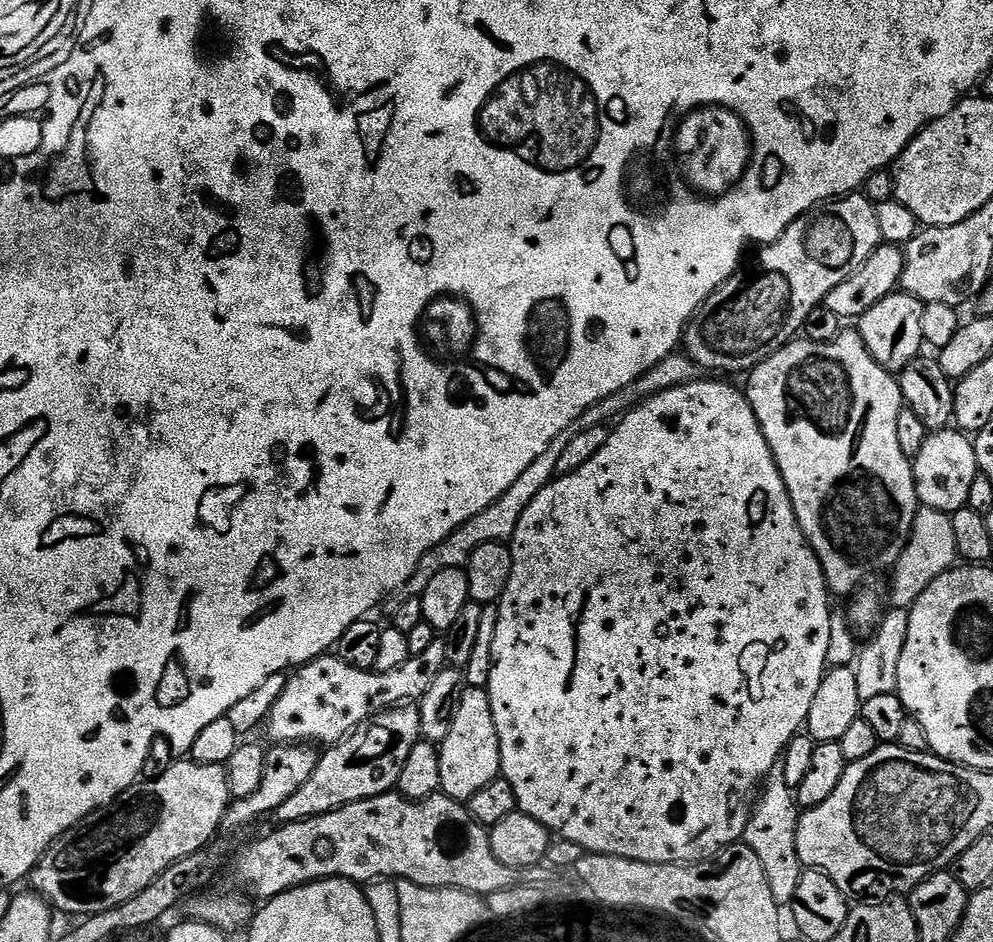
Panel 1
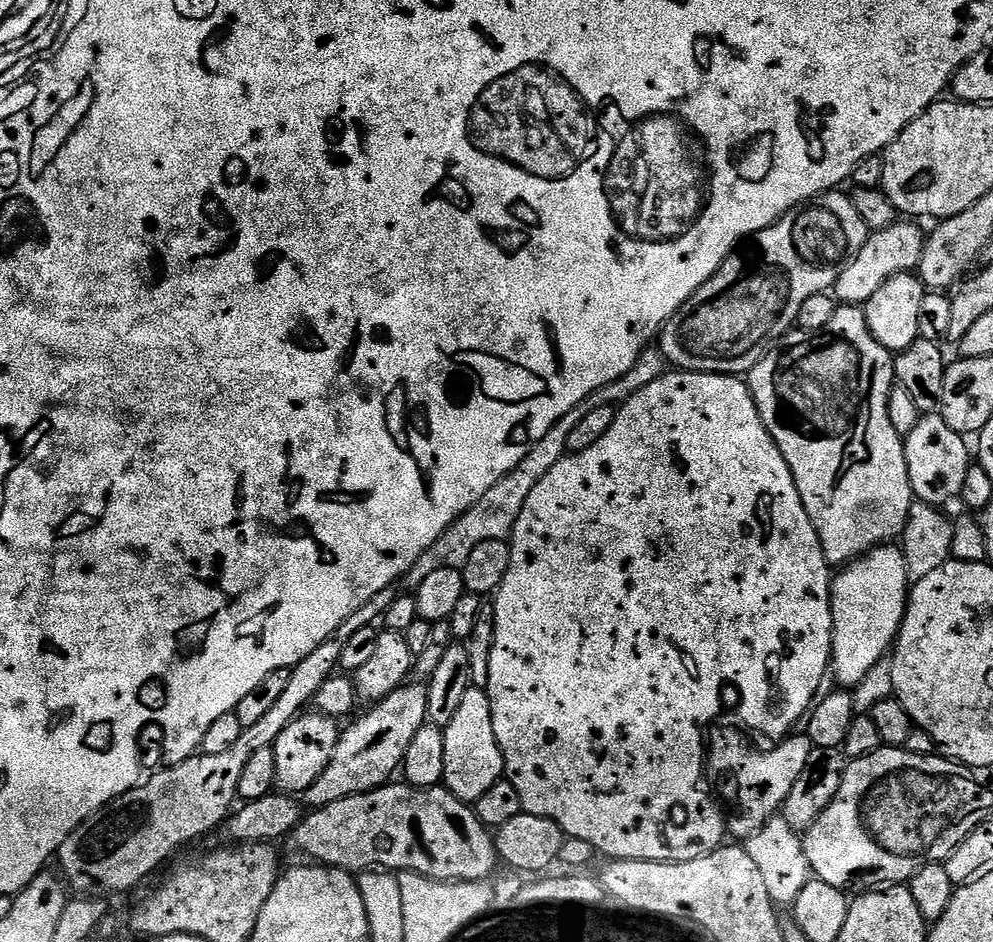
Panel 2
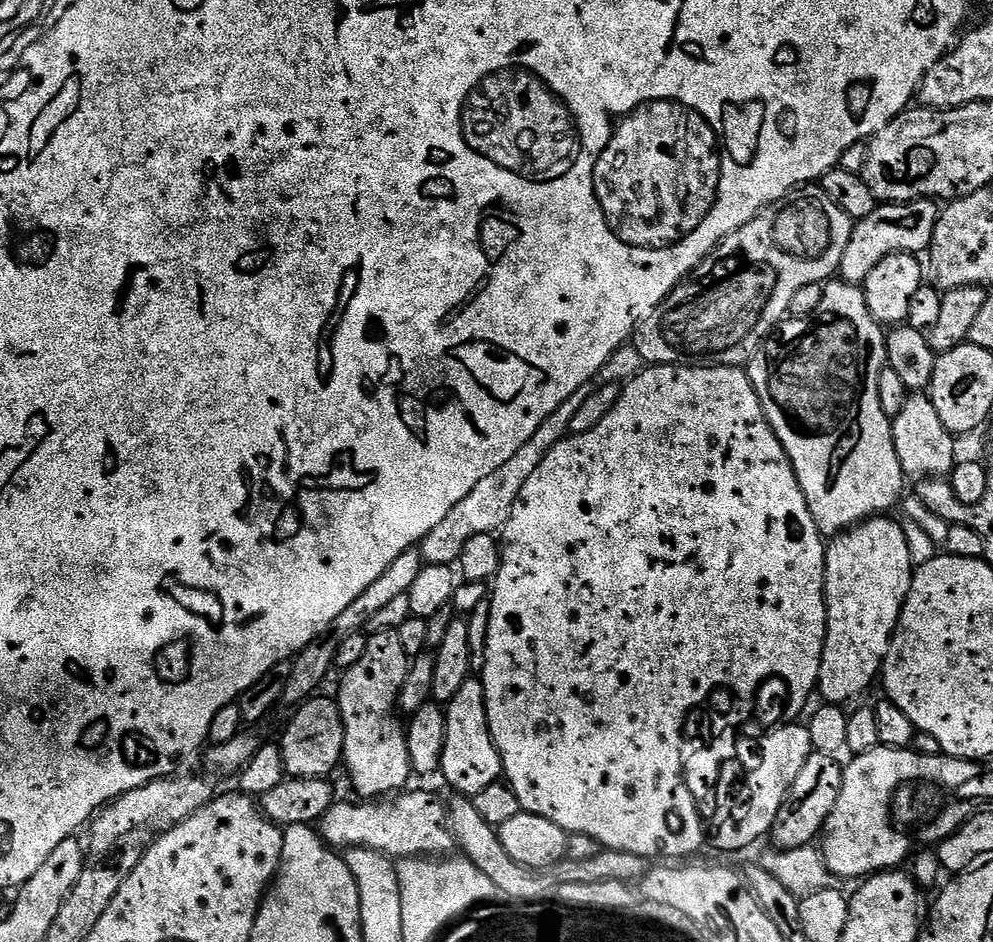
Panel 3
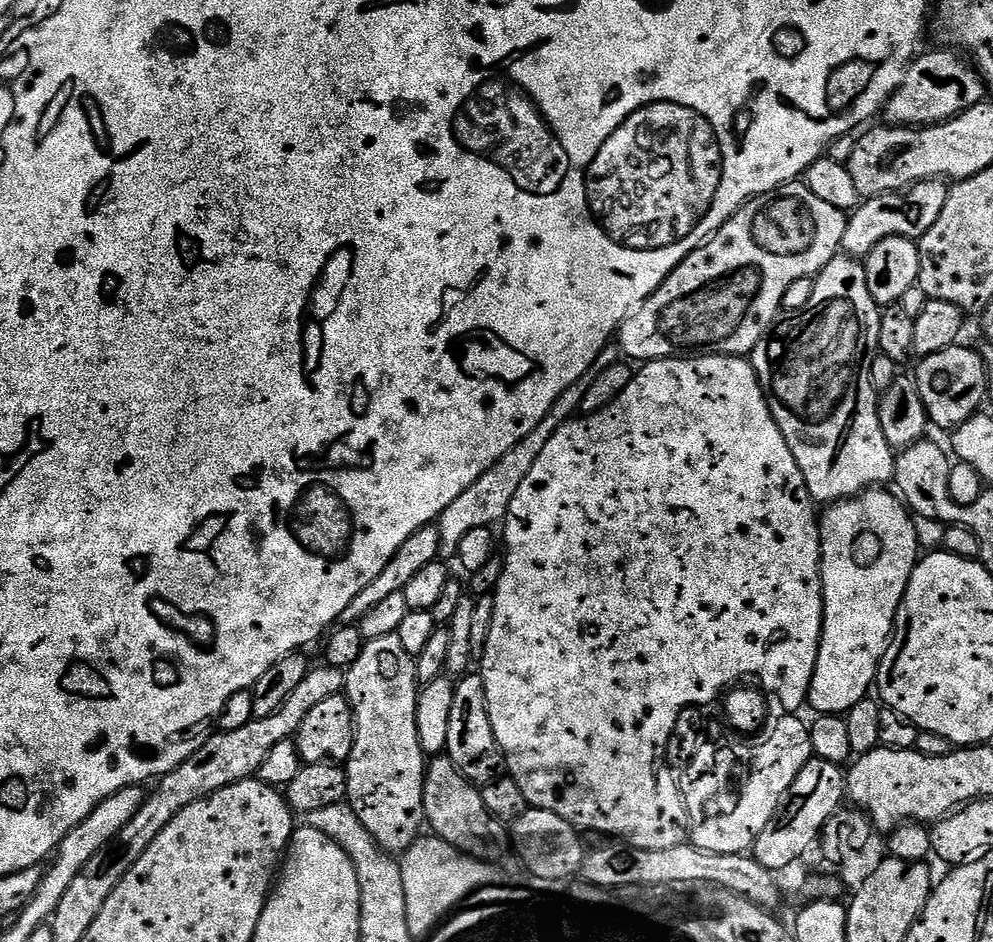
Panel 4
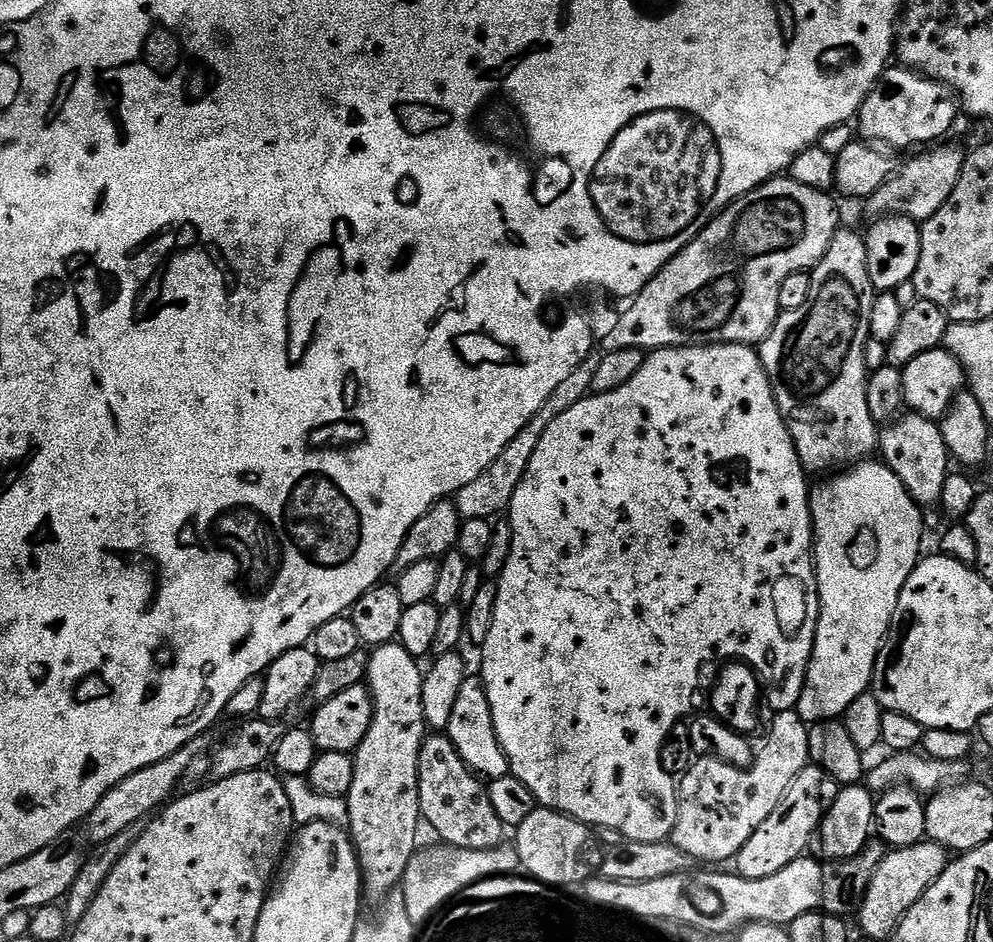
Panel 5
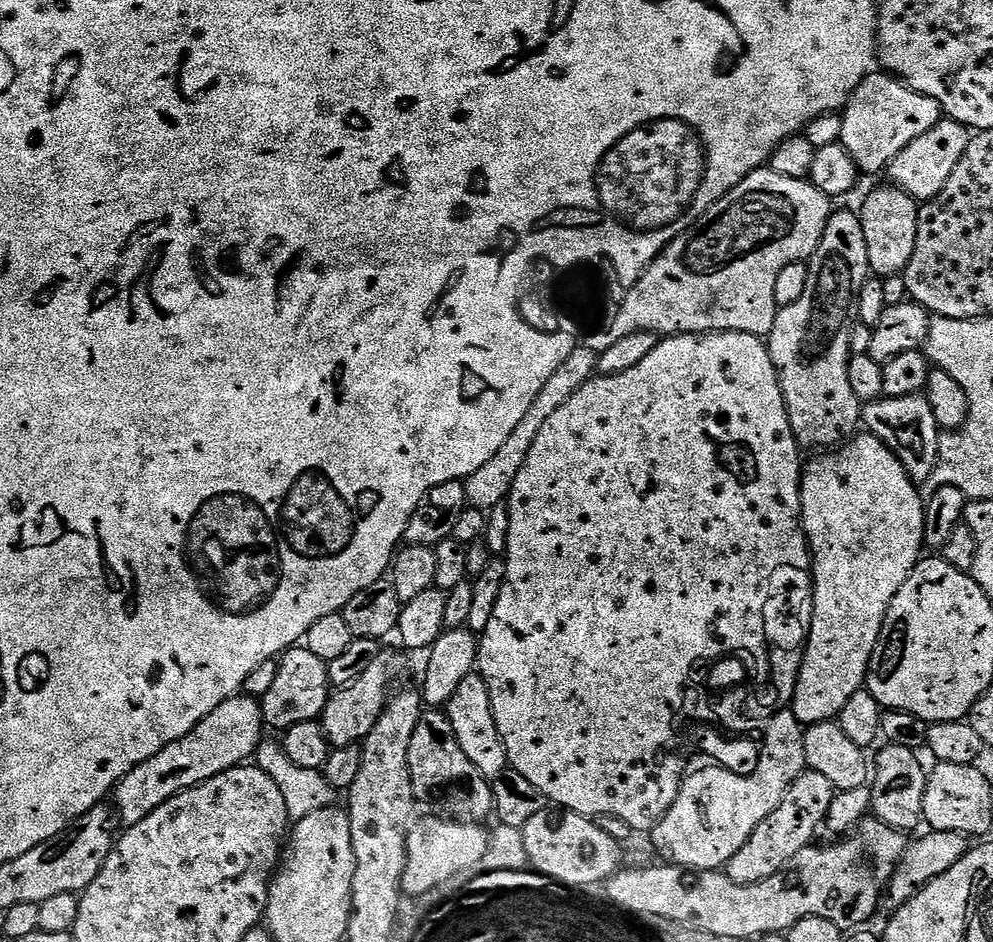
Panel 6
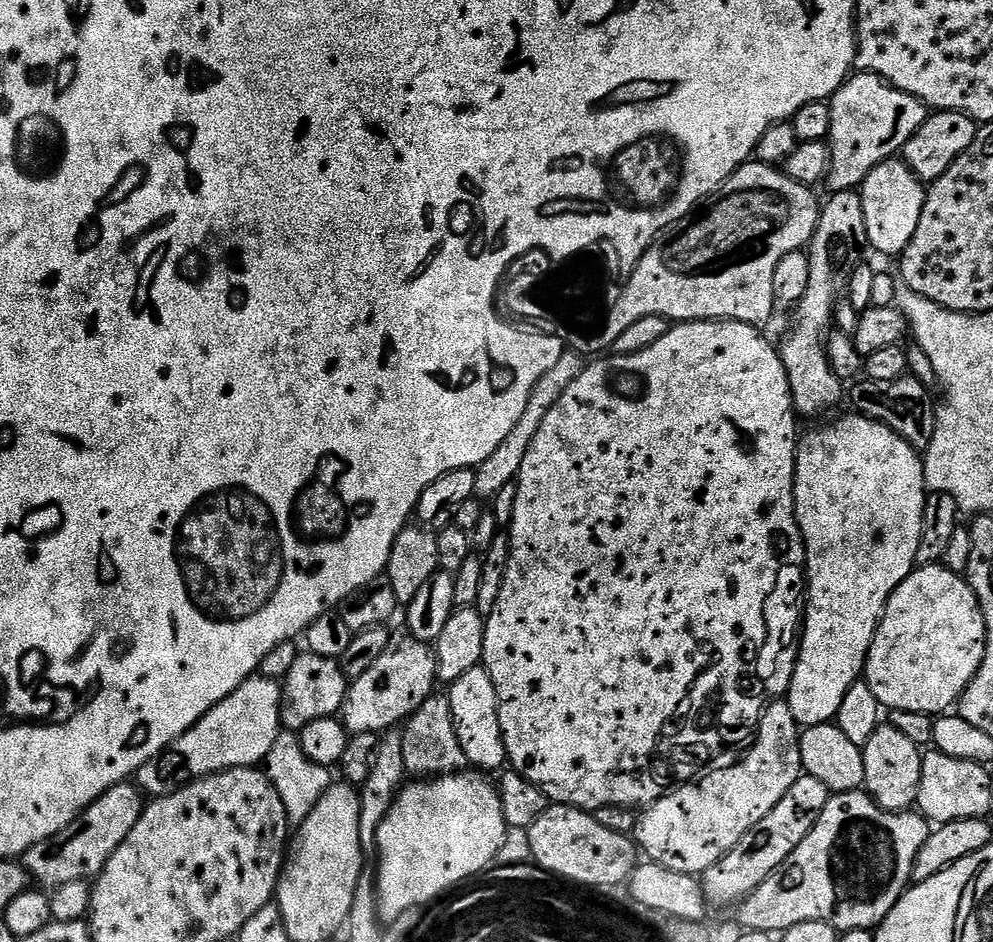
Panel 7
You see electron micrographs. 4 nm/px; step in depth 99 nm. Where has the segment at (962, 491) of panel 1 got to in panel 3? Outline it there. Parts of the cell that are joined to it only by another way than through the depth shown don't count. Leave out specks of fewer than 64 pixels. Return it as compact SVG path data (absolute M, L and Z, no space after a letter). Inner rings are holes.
M926 394L909 395L899 414L891 417L894 450L898 454L898 462L902 466L905 477L919 482L925 478L951 477L952 469L958 463L956 456L957 437L942 426L942 418L938 418L938 410L934 410L934 402Z

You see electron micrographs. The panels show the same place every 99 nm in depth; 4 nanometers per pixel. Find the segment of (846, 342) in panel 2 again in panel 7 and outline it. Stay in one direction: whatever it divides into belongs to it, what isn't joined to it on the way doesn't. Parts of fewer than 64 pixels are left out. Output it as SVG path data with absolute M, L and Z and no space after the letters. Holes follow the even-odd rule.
M859 191L833 192L827 198L829 200L823 201L820 210L816 233L806 249L810 262L810 286L806 286L806 294L802 294L800 303L795 305L796 321L792 324L792 333L778 348L790 382L792 405L801 417L820 416L830 411L843 396L845 399L846 388L830 366L826 341L834 328L836 303L847 293L850 278L862 262L860 251L868 244Z

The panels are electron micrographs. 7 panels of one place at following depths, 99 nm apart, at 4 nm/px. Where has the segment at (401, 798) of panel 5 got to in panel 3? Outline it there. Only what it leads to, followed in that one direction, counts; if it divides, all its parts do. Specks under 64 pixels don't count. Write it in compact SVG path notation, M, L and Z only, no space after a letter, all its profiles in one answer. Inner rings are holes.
M373 632L368 636L368 645L366 646L366 654L362 654L362 658L358 662L354 662L354 666L343 669L340 680L340 696L338 695L338 703L340 713L342 714L342 722L344 723L344 759L343 763L348 764L348 772L352 775L352 784L356 787L357 797L360 798L384 798L389 794L399 793L401 790L409 787L408 779L413 779L412 763L410 762L410 750L408 749L408 733L405 725L400 724L400 720L396 716L392 716L398 712L400 702L400 691L408 677L408 669L410 667L410 657L406 654L406 650L402 650L402 638L399 632Z

